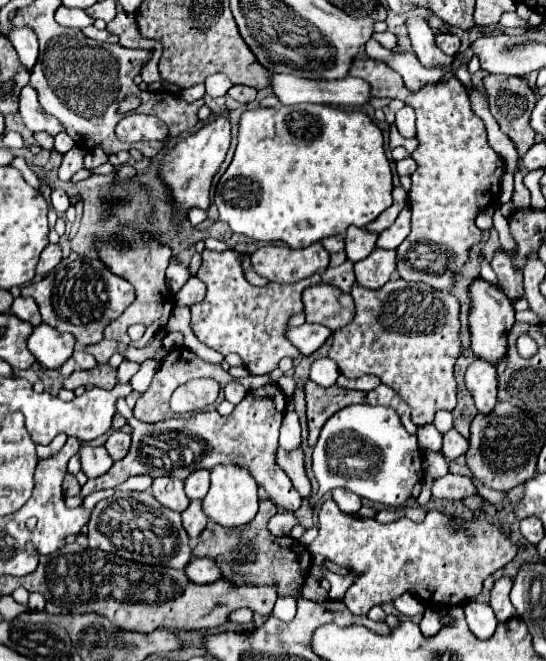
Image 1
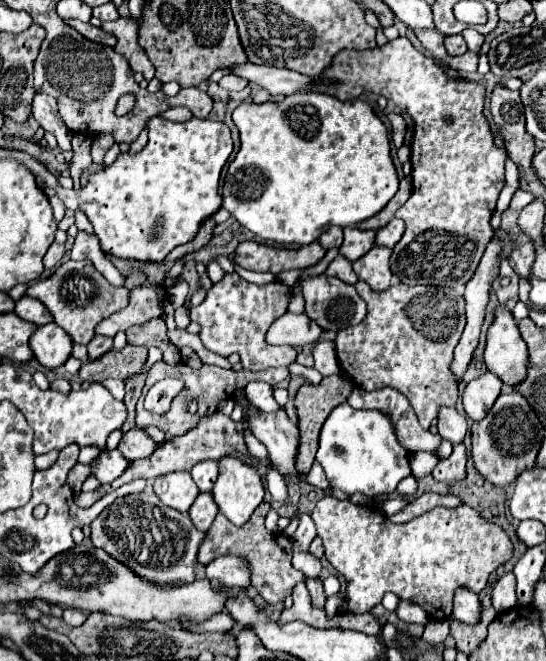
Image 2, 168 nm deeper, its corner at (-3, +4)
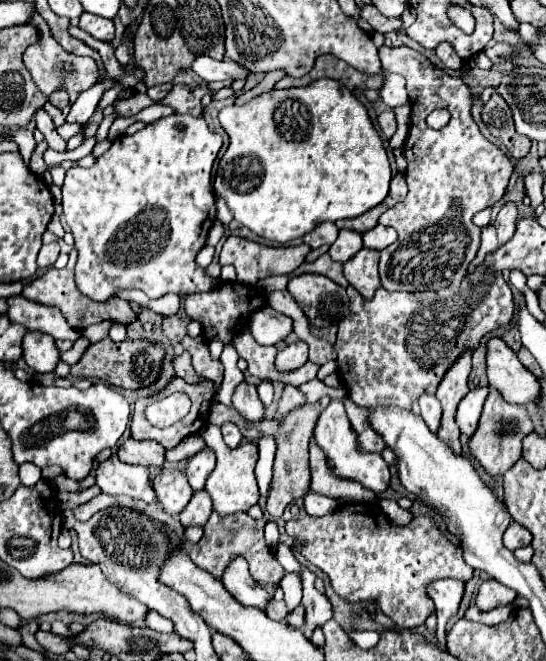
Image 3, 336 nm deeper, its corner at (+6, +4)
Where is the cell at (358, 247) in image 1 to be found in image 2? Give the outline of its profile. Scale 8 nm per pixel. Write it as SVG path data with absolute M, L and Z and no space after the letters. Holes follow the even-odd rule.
M345 228L345 240L339 248L339 252L355 262L357 258L365 256L375 244L375 232L373 230L359 230L359 228Z

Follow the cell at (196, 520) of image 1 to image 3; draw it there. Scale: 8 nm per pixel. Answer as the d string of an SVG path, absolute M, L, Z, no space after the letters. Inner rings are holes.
M206 490L194 492L188 506L180 512L180 522L184 528L188 526L204 526L212 514L212 500Z

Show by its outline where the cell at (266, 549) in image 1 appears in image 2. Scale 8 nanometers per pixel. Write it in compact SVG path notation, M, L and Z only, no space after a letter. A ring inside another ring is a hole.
M263 502L253 512L249 522L243 524L241 528L233 526L223 514L217 514L215 522L207 530L205 540L203 540L201 548L199 548L199 562L209 564L217 556L225 556L225 554L235 554L235 556L241 556L241 558L249 560L251 562L251 584L259 590L259 594L263 596L263 600L267 604L277 604L277 602L283 602L291 594L293 586L299 580L303 580L303 574L297 572L291 566L291 546L279 544L281 536L277 536L277 534L273 534L273 532L269 532L265 528L267 512L269 512L269 504Z

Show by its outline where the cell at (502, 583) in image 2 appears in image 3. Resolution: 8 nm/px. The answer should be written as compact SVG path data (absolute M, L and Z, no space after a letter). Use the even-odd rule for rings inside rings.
M486 580L478 590L476 606L486 612L486 610L494 610L496 606L502 606L502 604L512 604L514 598L516 598L516 592L512 592L504 584L500 584L496 580Z

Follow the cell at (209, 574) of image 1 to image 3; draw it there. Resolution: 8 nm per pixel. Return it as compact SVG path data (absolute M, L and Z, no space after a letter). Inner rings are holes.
M242 556L234 558L228 564L228 568L222 574L222 584L240 604L256 606L260 610L266 608L268 594L260 584L256 584L256 580L252 580L248 572L248 562Z

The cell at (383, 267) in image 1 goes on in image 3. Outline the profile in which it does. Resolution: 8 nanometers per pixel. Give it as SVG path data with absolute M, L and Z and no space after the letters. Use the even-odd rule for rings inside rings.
M362 248L346 262L346 280L364 296L372 298L380 286L378 278L378 250Z

